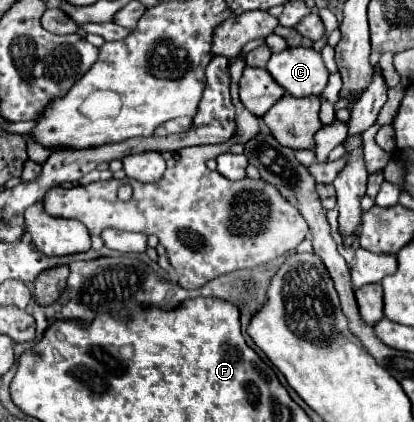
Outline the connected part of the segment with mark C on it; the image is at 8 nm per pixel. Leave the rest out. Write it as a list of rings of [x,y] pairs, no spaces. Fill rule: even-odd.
[[[288,47],[272,53],[266,69],[272,79],[294,97],[320,95],[330,75],[320,53],[306,47]]]

